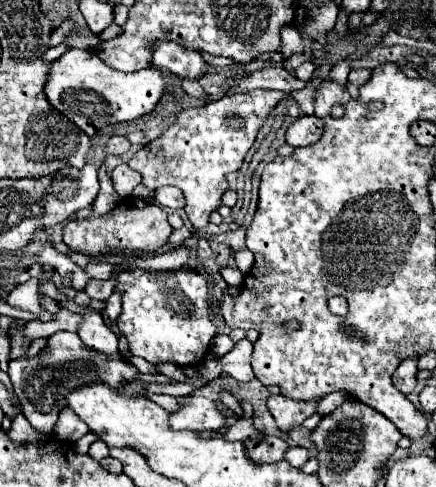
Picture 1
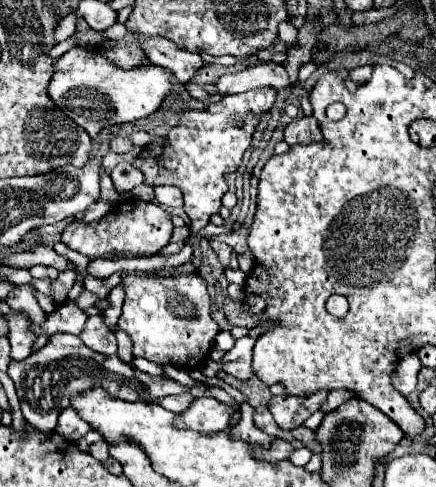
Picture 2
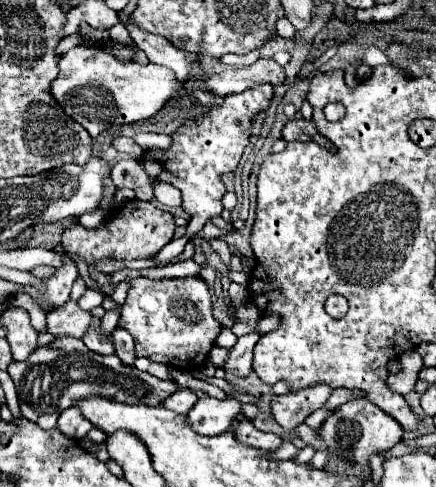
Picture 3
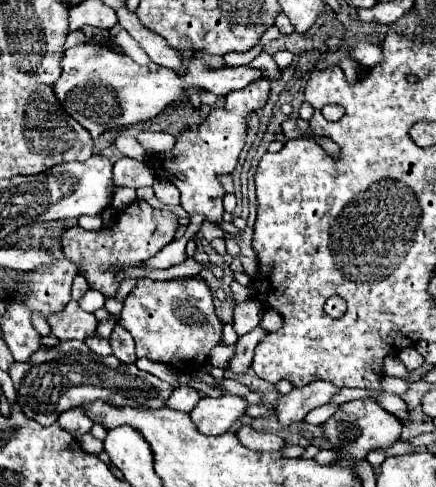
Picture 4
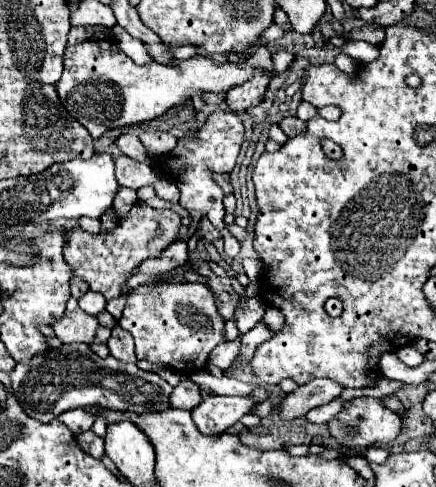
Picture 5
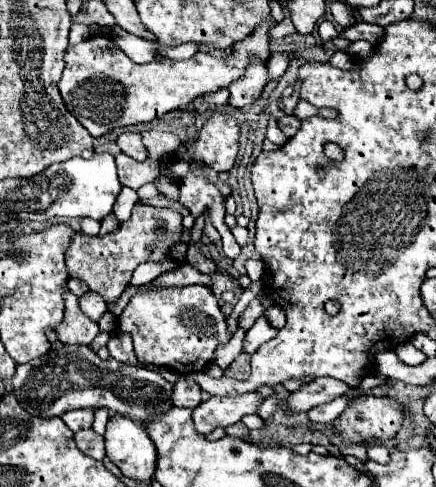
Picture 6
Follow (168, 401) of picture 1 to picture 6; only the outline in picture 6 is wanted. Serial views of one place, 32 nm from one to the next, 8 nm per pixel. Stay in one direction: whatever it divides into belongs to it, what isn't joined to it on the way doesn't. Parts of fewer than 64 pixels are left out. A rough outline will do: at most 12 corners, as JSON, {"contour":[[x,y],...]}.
{"contour":[[182,376],[172,392],[174,406],[196,408],[202,390],[192,376]]}

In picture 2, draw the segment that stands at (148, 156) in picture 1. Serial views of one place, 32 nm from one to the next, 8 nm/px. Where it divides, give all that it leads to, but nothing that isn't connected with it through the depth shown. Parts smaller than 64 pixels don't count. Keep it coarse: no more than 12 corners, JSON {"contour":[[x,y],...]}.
{"contour":[[274,88],[190,110],[132,164],[184,194],[190,234],[222,208]]}

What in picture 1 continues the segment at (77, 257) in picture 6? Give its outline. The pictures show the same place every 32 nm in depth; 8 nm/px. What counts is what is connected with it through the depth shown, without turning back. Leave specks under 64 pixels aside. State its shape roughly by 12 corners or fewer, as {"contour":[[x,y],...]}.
{"contour":[[124,198],[70,220],[64,244],[88,256],[142,254],[172,234],[154,202]]}

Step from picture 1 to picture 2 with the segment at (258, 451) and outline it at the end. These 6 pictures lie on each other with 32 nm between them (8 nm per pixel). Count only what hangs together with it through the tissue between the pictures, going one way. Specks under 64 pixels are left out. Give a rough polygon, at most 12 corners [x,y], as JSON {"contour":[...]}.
{"contour":[[276,440],[272,448],[254,448],[260,460],[286,460],[294,446]]}

